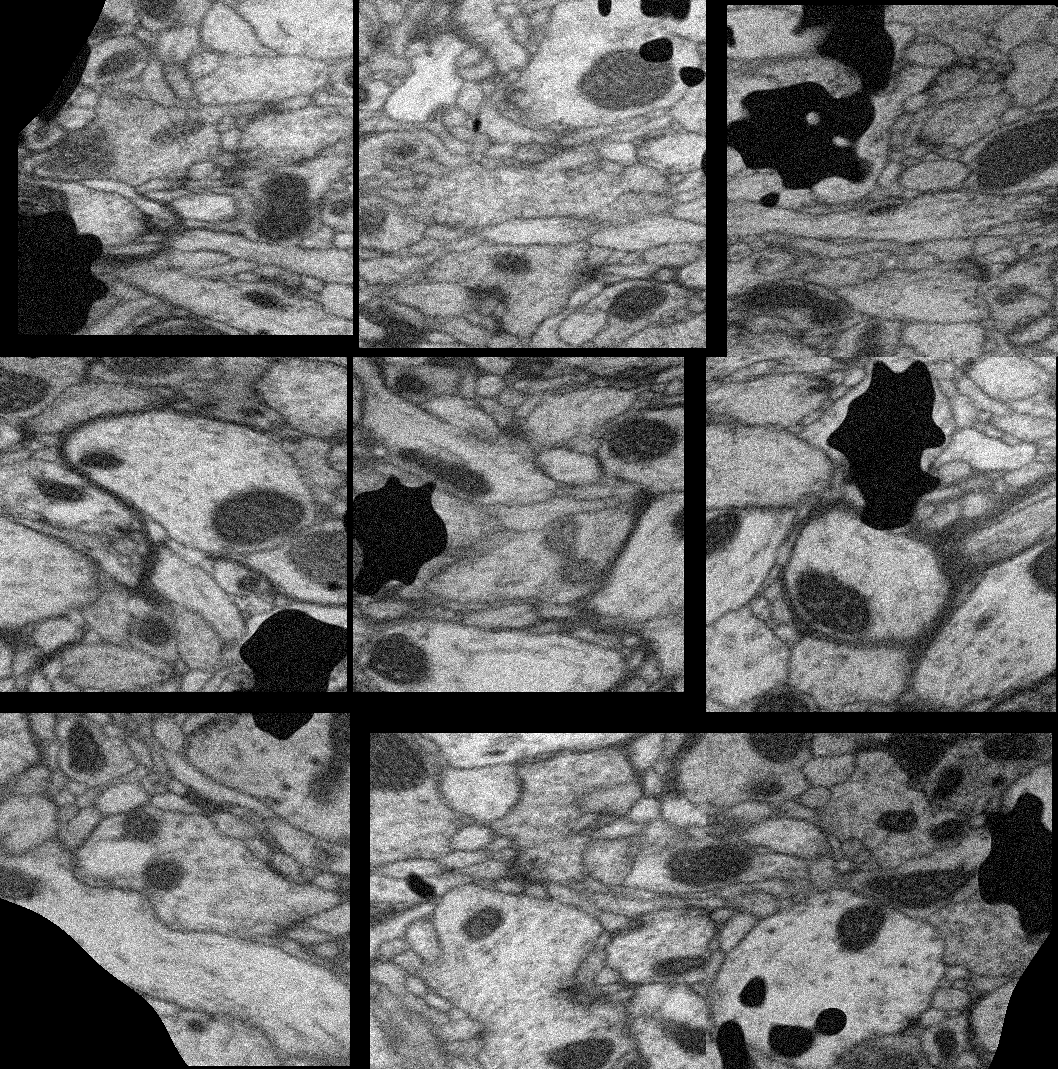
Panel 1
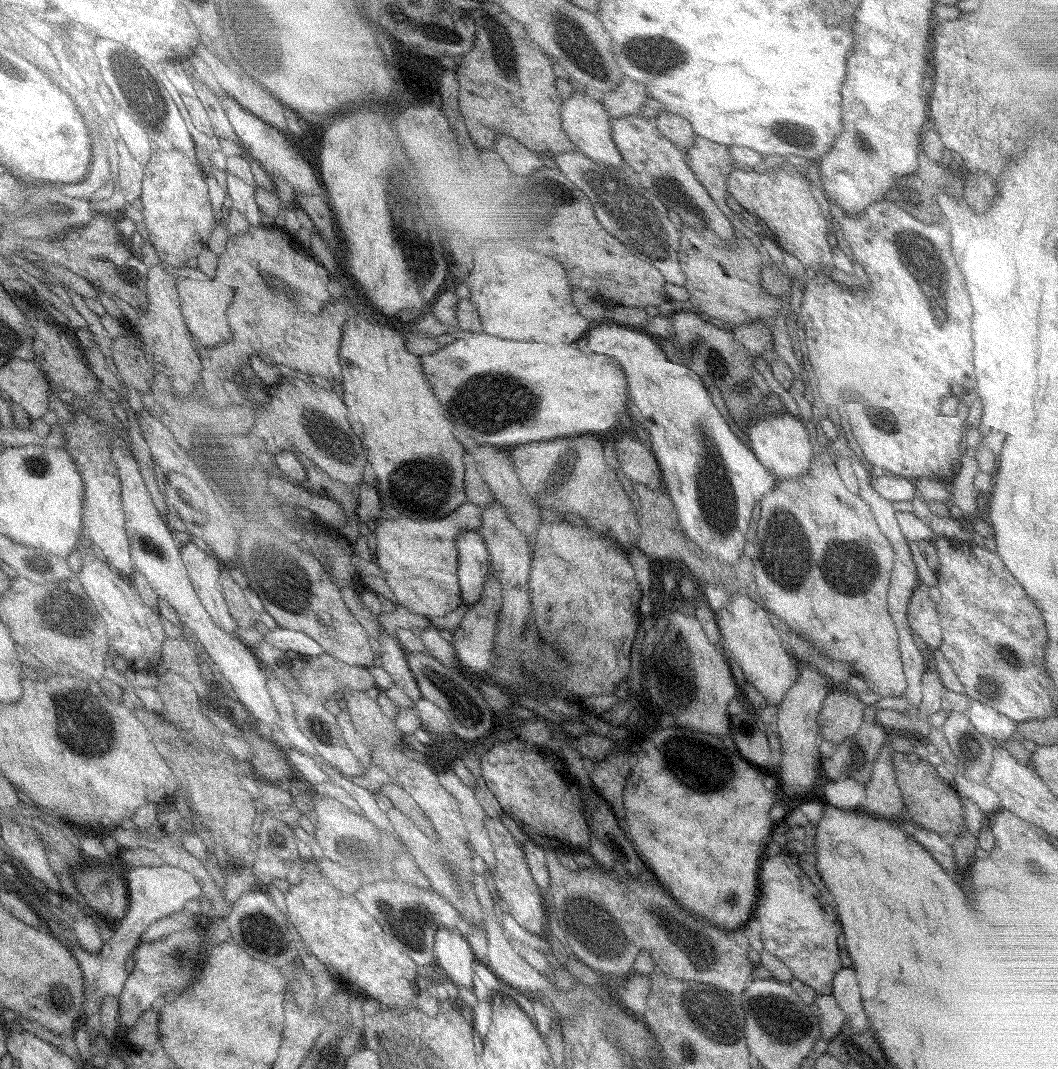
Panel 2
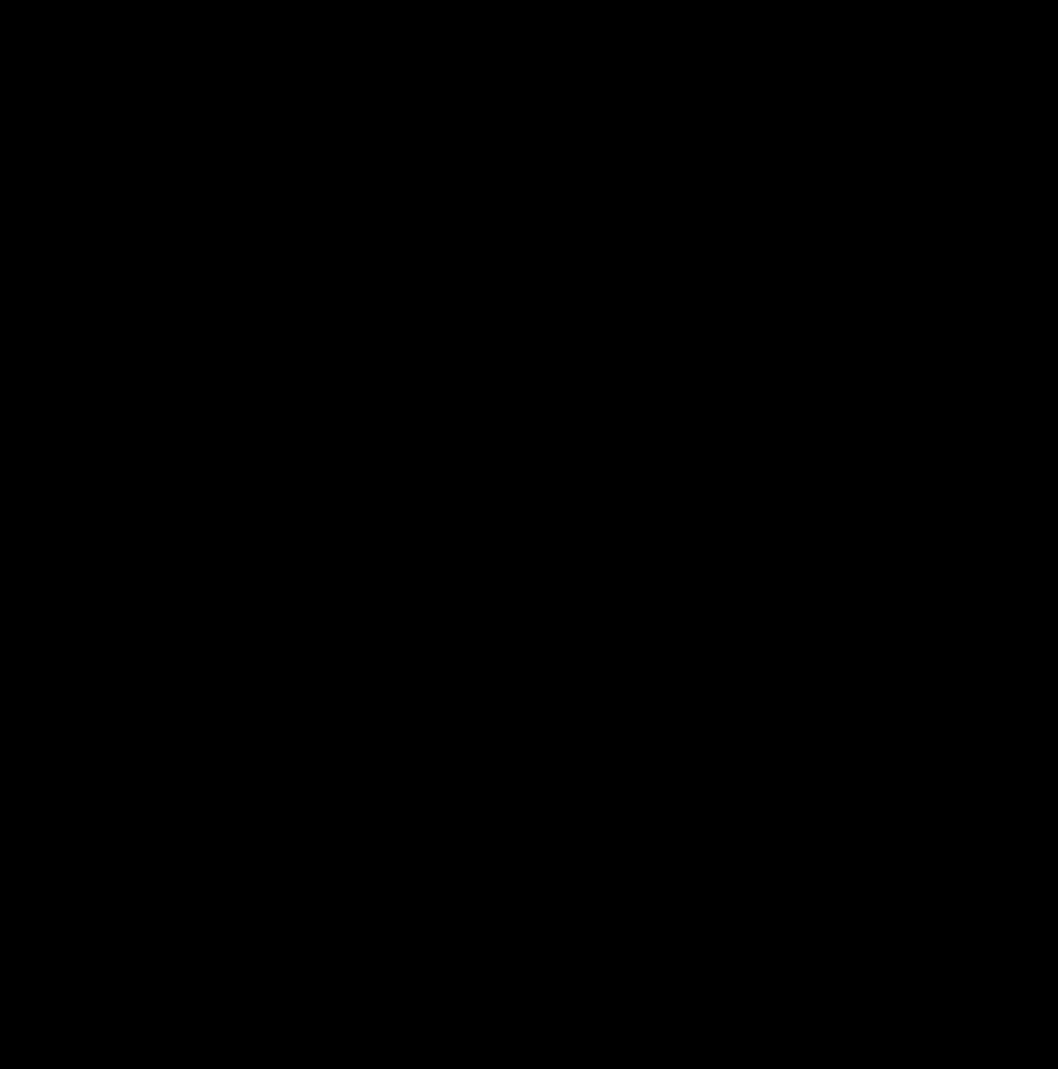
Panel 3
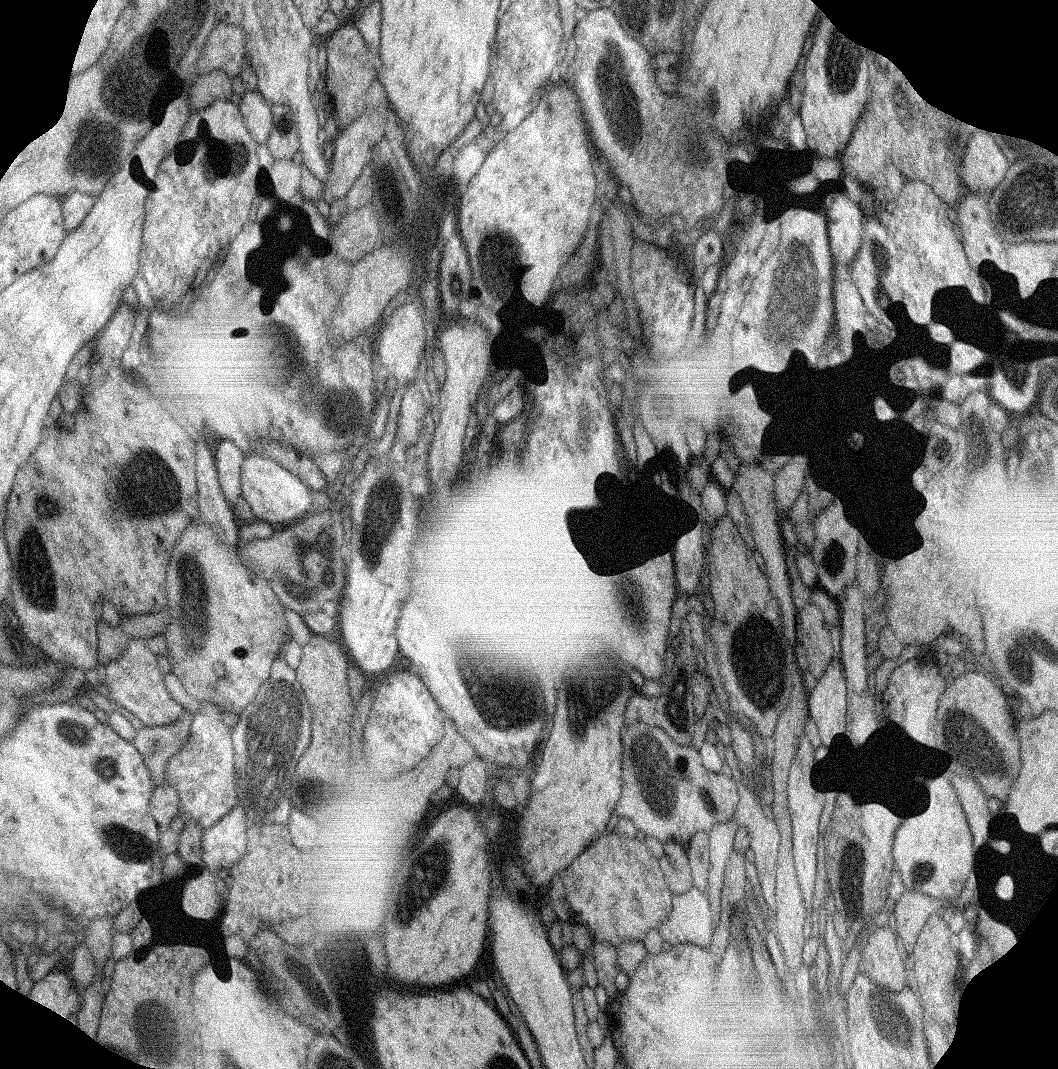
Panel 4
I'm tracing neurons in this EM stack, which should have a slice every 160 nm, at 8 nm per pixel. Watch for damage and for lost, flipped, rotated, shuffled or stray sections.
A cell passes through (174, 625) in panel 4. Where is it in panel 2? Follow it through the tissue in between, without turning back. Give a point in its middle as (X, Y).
(725, 288)

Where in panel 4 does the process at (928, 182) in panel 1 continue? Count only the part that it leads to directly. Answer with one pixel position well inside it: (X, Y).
(879, 959)

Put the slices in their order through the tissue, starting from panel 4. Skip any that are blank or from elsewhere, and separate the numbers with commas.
4, 2, 1

